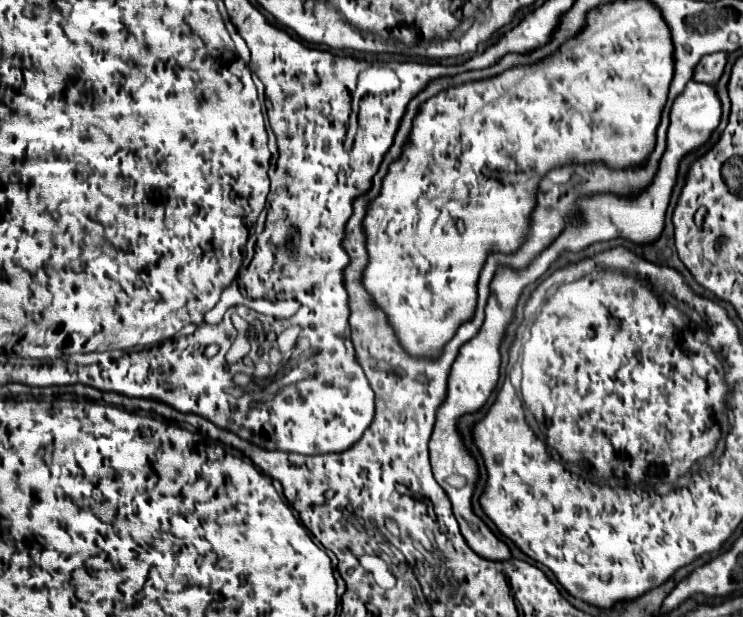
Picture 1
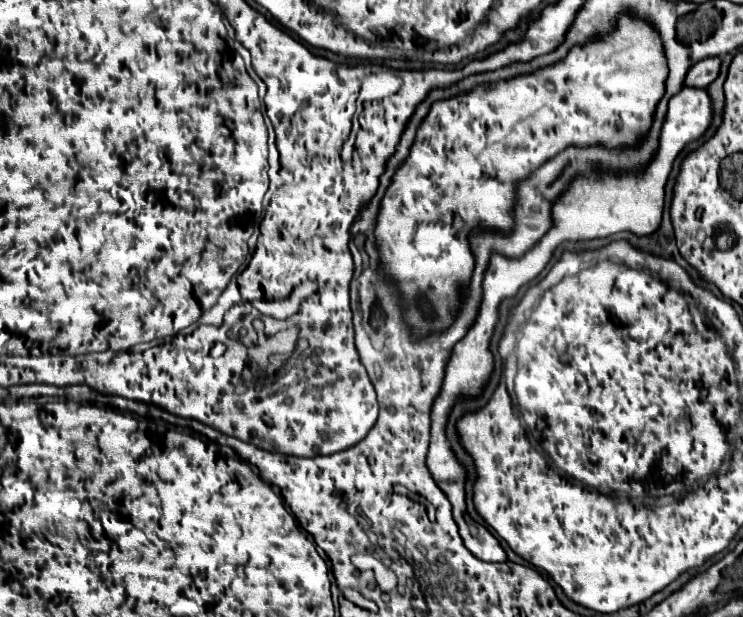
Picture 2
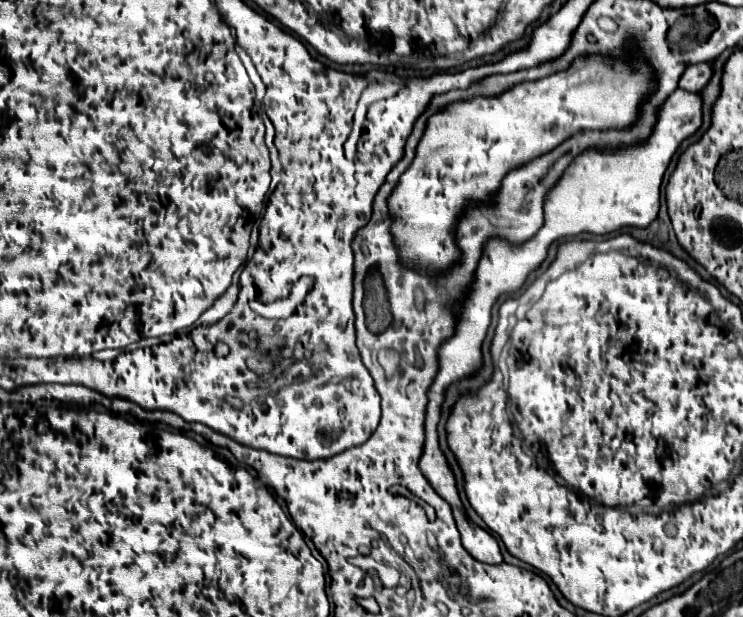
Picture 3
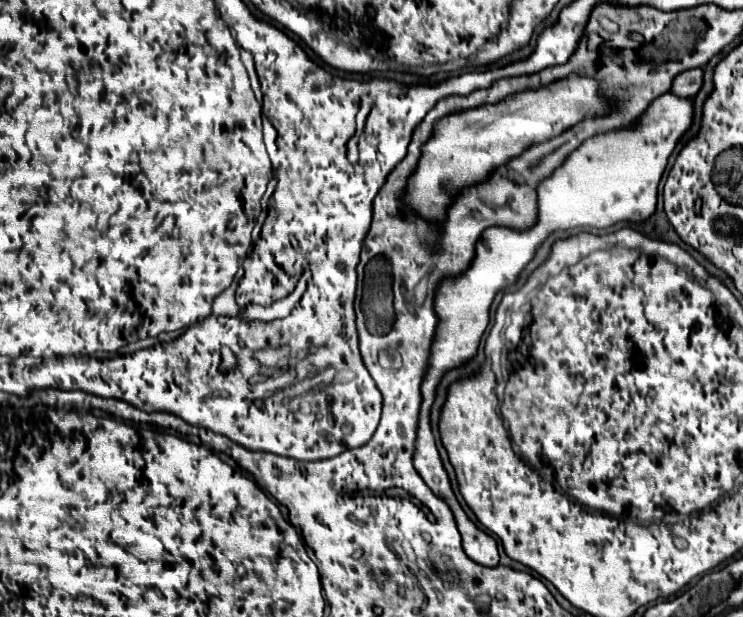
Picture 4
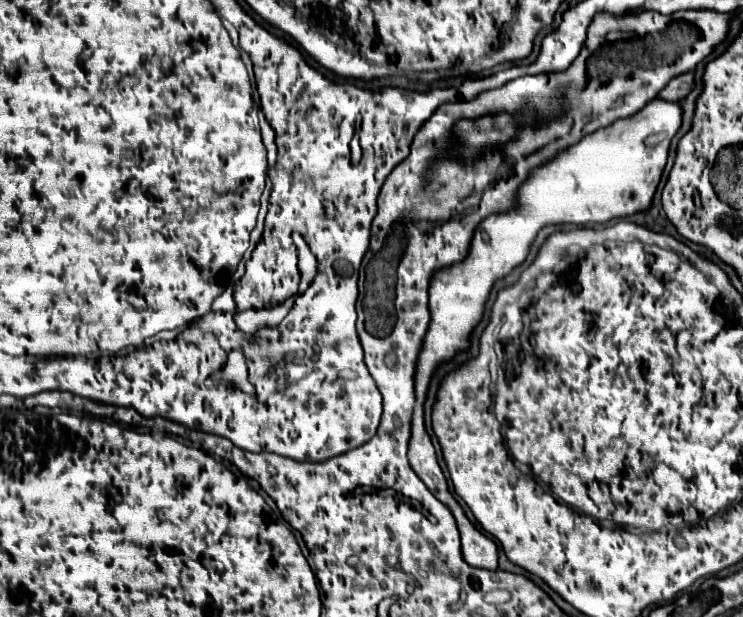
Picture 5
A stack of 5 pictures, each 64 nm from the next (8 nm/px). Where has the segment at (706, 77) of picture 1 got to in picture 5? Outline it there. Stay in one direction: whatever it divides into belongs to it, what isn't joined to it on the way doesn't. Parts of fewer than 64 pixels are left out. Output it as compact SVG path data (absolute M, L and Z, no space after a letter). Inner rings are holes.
M686 72L686 74L680 74L676 78L672 78L668 82L668 86L658 94L658 98L662 100L672 100L672 102L678 102L678 100L684 100L692 90L694 90L694 74L692 72Z

